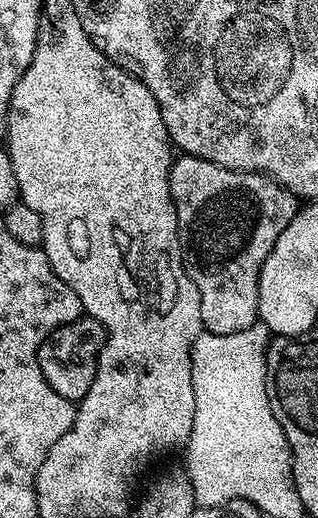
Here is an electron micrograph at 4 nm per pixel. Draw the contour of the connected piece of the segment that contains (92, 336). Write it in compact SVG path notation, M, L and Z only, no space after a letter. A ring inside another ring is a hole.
M83 315L71 323L57 326L45 336L37 352L39 371L43 371L43 379L51 383L51 391L63 395L63 399L80 403L83 395L91 391L91 383L95 383L95 371L104 346L105 328L93 317Z

